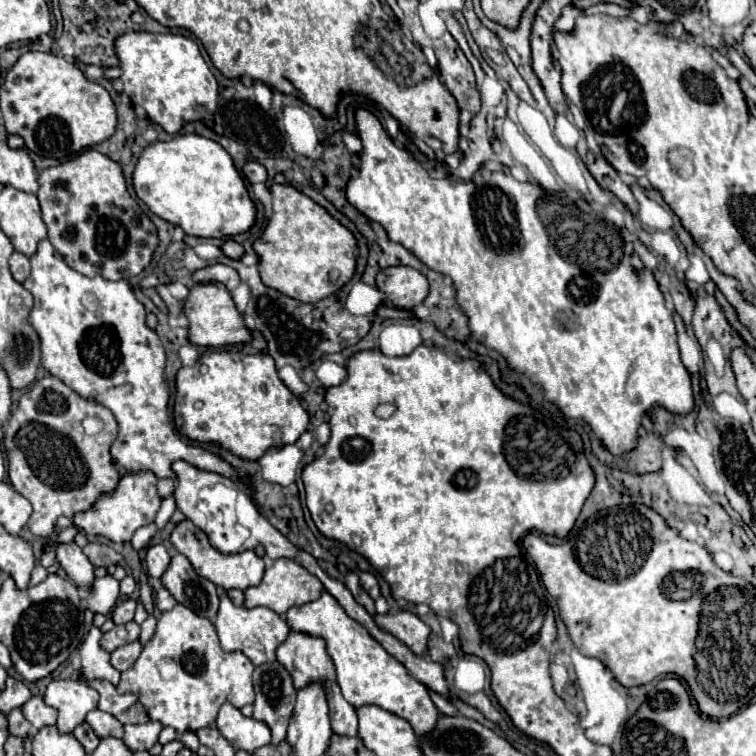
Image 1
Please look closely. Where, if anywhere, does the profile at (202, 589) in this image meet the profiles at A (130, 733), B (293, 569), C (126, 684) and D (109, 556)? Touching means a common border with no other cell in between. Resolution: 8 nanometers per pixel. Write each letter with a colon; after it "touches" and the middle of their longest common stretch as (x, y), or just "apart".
A: apart
B: apart
C: touches (194, 611)
D: apart

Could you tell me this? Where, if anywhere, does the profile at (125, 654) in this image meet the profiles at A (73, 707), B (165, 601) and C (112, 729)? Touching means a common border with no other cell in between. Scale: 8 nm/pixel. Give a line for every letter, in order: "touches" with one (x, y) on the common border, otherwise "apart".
A: apart
B: apart
C: apart

